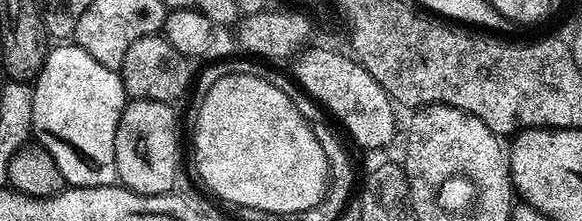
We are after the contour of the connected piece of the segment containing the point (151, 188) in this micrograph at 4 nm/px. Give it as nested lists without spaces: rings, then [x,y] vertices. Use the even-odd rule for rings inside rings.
[[[154,100],[129,101],[118,120],[118,132],[114,136],[114,160],[119,185],[127,186],[135,194],[166,194],[176,182],[176,169],[180,166],[180,134],[176,131],[176,114],[167,102]]]

